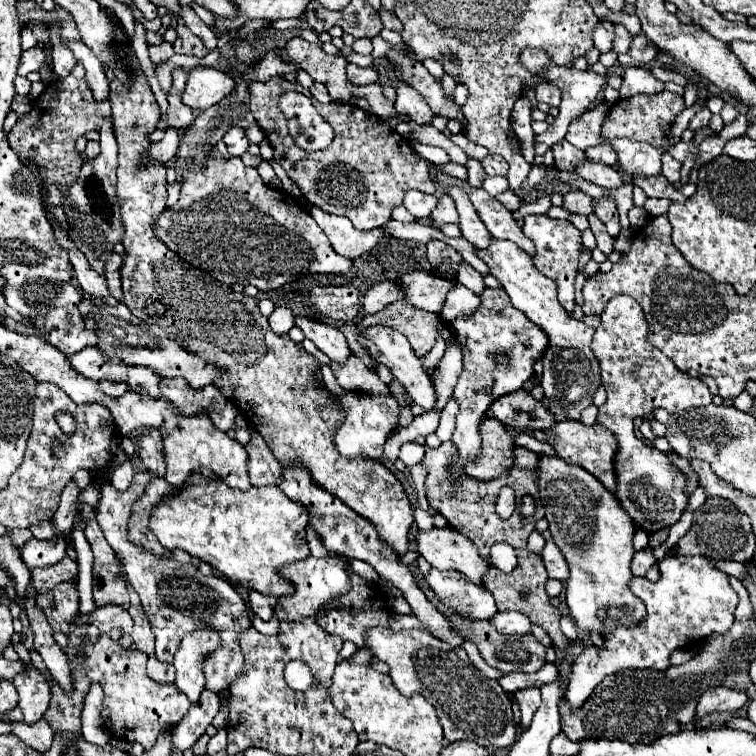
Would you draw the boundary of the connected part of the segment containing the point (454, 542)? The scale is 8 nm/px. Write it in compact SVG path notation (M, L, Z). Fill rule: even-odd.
M434 526L428 532L416 530L412 540L420 556L424 556L430 566L438 570L458 570L476 584L482 584L488 564L478 556L474 544L470 544L470 540L466 540L466 536L458 534L454 528Z

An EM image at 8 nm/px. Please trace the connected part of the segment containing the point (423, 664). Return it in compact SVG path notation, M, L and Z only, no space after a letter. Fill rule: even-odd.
M370 628L364 634L364 646L370 650L370 654L378 660L384 660L390 666L390 678L394 682L394 686L400 690L400 694L404 696L412 696L414 692L422 694L434 708L438 714L438 720L442 724L444 736L450 742L458 742L458 740L474 740L476 744L482 746L496 746L496 748L504 748L504 744L508 744L510 734L514 730L514 722L512 722L512 706L510 700L506 698L506 694L500 690L496 680L490 680L486 676L480 674L478 668L472 666L472 662L466 656L464 648L450 648L446 642L436 640L434 636L430 636L424 630L402 630L402 632L392 632L390 628Z

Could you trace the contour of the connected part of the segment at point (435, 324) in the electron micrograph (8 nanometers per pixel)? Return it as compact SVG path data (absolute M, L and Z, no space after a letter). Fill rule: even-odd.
M406 300L394 302L376 314L364 316L362 324L390 324L390 328L402 332L408 338L416 356L420 358L430 352L438 334L442 334L444 340L454 338L454 332L440 322L438 314L420 310Z

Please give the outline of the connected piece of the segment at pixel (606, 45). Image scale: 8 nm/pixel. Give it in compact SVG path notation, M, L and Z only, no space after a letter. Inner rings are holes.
M598 22L594 26L594 46L600 52L610 52L612 50L612 40L614 40L614 24L612 22Z

